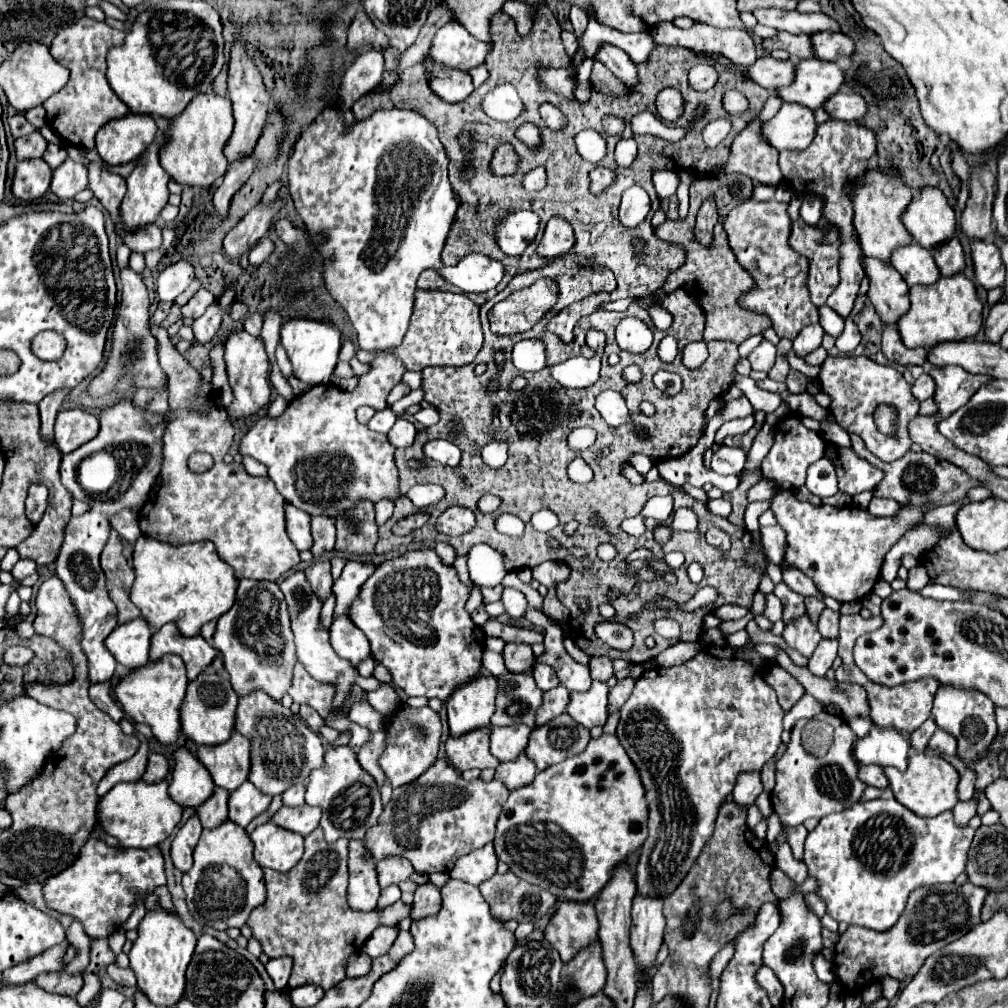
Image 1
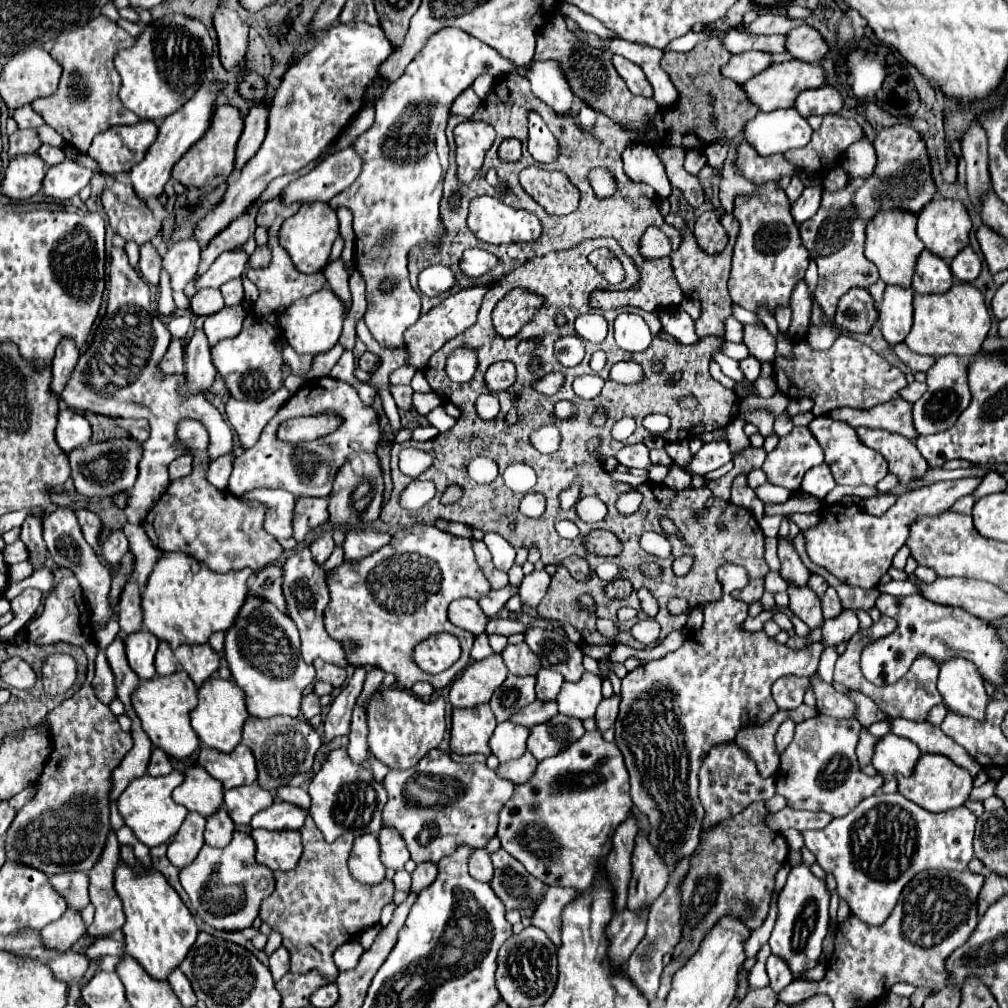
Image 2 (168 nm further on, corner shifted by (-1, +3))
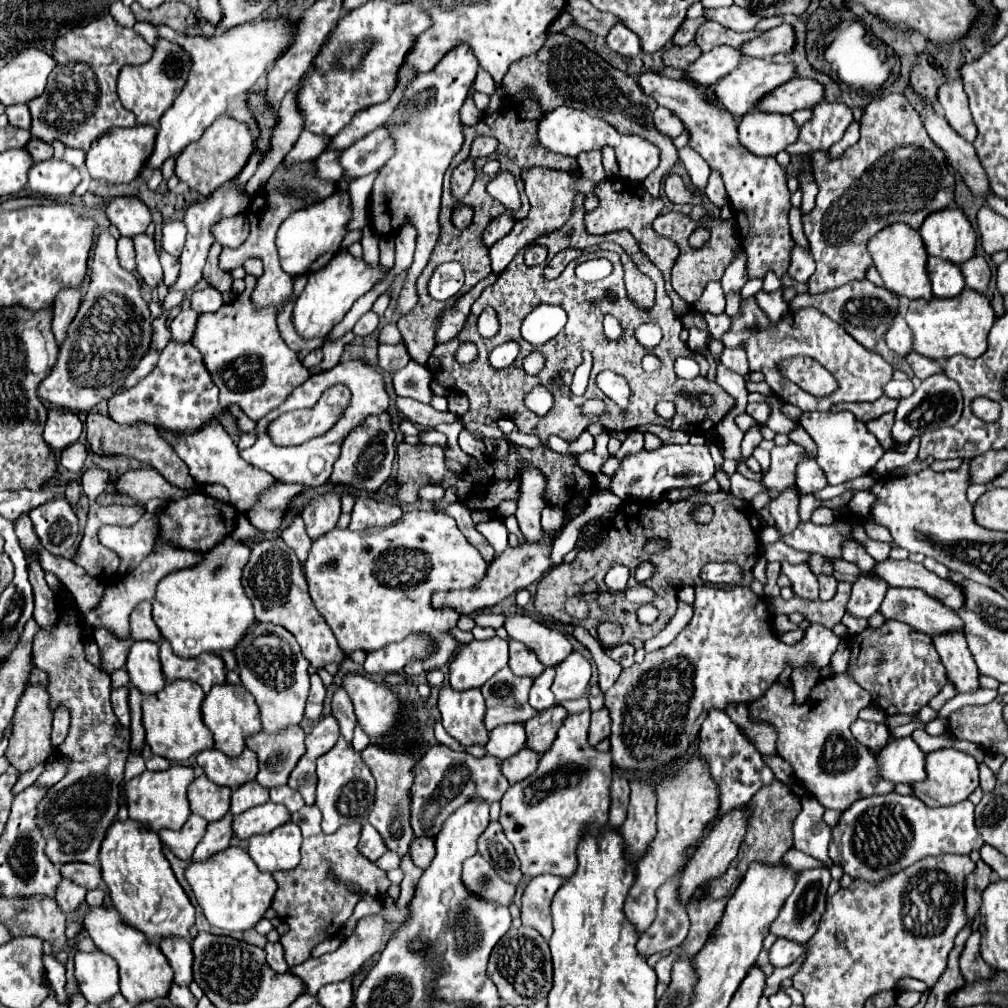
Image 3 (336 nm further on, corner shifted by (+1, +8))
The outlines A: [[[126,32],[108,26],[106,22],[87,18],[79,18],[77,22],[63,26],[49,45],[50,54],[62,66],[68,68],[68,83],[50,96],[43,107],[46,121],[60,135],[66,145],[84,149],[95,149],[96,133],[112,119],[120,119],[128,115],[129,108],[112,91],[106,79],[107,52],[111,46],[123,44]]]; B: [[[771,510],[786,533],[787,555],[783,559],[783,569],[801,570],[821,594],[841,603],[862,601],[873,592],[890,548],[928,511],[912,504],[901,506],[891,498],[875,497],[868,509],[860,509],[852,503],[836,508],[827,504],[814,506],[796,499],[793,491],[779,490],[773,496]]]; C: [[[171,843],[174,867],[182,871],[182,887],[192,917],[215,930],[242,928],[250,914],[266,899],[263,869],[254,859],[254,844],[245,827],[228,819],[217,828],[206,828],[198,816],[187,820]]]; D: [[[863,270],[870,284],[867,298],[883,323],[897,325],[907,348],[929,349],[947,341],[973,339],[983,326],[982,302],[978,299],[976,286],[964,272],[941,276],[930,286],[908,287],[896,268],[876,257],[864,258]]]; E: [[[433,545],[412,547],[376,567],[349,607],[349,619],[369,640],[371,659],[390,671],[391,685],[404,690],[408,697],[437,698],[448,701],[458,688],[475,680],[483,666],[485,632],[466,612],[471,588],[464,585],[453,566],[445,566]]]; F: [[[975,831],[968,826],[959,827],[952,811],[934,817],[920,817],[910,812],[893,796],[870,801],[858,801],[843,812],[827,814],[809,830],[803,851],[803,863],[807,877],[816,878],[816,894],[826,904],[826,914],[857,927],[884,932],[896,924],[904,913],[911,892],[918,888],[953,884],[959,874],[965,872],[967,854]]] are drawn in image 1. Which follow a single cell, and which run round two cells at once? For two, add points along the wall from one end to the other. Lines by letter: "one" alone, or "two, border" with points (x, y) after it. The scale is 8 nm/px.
A: one
B: two, border (901, 506), (894, 516), (875, 516), (868, 508)
C: two, border (203, 827), (193, 848), (192, 864), (183, 873)
D: two, border (909, 287), (909, 307), (899, 317), (896, 322), (897, 324)
E: one
F: one

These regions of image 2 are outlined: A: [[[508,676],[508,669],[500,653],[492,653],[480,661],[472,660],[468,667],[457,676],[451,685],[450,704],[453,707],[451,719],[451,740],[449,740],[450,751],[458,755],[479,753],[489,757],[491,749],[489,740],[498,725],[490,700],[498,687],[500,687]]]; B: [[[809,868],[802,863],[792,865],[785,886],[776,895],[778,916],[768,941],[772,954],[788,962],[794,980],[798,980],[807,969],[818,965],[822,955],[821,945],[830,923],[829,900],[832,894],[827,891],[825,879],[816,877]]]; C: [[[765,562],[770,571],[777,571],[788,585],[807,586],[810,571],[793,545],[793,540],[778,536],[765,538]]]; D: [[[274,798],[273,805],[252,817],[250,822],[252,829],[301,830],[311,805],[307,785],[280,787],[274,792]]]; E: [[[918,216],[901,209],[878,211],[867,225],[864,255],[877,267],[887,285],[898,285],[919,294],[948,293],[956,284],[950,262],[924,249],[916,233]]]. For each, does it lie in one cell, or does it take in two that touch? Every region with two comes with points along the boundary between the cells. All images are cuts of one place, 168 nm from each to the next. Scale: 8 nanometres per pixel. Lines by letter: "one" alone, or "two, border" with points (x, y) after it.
A: two, border (489, 702), (475, 704), (471, 707), (453, 708)
B: one
C: two, border (778, 538), (777, 555), (778, 571)
D: two, border (275, 799), (296, 804), (306, 812)
E: two, border (924, 249), (916, 258), (911, 280), (912, 288)

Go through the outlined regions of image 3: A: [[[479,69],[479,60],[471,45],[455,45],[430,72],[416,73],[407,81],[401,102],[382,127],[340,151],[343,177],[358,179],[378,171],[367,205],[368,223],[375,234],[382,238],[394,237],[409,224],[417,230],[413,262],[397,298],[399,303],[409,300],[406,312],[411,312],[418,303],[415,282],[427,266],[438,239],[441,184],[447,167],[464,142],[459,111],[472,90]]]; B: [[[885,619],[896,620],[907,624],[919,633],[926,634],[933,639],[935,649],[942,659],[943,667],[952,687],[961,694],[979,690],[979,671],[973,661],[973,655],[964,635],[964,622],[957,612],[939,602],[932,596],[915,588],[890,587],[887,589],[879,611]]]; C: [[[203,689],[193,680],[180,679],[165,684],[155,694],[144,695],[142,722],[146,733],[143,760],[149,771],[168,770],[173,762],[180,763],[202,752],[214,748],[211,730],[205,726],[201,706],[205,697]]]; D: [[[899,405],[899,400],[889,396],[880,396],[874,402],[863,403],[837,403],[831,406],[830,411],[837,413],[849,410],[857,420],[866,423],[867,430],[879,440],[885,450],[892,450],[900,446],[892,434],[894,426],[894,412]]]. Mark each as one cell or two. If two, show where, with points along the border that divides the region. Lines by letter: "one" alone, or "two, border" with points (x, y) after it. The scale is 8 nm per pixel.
A: two, border (382, 127), (389, 133), (394, 151), (378, 171)
B: two, border (963, 632), (948, 631), (937, 635), (933, 639)
C: two, border (145, 743), (155, 753), (172, 762)
D: two, border (893, 413), (887, 411), (866, 423)

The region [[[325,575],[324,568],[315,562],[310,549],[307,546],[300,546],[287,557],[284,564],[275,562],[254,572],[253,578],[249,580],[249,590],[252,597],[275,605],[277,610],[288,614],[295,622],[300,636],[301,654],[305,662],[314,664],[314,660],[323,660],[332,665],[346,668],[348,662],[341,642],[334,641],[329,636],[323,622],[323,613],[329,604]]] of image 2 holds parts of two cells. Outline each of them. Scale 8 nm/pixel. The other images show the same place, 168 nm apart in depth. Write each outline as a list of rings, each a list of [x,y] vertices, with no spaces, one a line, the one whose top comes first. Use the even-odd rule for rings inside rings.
[[[307,546],[297,547],[296,551],[287,557],[287,561],[284,561],[282,566],[284,570],[282,588],[286,598],[286,610],[288,610],[288,616],[295,622],[299,631],[303,660],[309,664],[314,664],[314,660],[323,660],[341,668],[348,667],[341,642],[334,641],[329,636],[323,622],[323,613],[329,604],[324,568],[315,562]]]
[[[279,562],[266,565],[265,568],[254,572],[249,580],[249,590],[252,597],[263,599],[276,606],[277,610],[288,614],[286,598],[282,588],[283,566]]]

